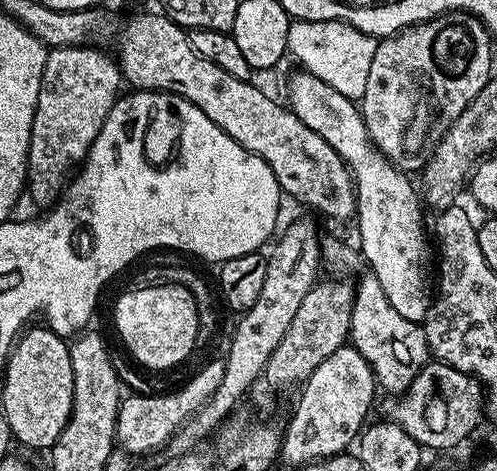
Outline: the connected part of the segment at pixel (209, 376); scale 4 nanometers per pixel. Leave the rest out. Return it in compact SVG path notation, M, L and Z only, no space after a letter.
M225 360L210 361L187 385L179 387L175 393L158 393L155 397L130 397L123 400L118 409L117 444L130 455L150 453L167 444L170 436L184 422L193 417L199 407L220 387L220 379L224 379Z

